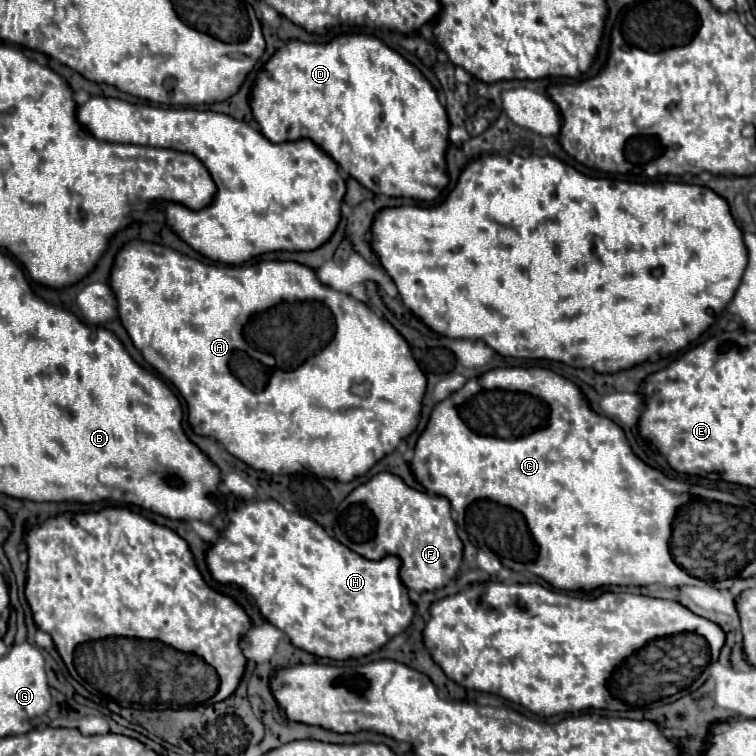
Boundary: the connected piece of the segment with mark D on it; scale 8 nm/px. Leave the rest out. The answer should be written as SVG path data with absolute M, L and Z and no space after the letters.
M340 35L340 37L332 39L330 43L290 41L284 49L278 49L276 55L258 73L258 81L254 83L254 89L252 89L252 113L254 113L254 119L258 121L258 125L262 127L262 133L270 141L282 143L282 141L310 139L328 157L332 157L344 173L348 173L350 177L354 177L358 183L362 183L366 189L370 189L374 193L382 193L382 195L388 195L388 197L410 197L410 199L418 199L418 201L434 201L442 193L438 189L444 189L450 183L450 175L448 175L448 169L446 169L446 149L448 149L450 123L448 123L448 115L446 115L446 111L444 111L444 107L438 99L438 93L434 91L430 81L412 63L408 63L402 55L398 55L396 51L386 47L376 37L370 37L370 35Z

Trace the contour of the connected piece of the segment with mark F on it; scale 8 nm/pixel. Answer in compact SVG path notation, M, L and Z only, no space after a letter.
M392 473L374 475L338 505L334 537L354 553L372 561L386 555L400 557L400 577L408 589L418 593L448 585L462 563L464 545L450 515L450 501L412 489Z

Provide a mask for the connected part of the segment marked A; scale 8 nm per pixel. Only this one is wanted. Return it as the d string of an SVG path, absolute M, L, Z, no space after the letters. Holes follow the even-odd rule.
M130 241L116 255L110 285L116 291L120 321L136 349L186 399L192 429L198 435L218 439L230 455L258 471L270 475L306 471L348 483L366 475L374 463L392 453L418 427L426 375L406 339L362 301L320 283L316 273L306 265L294 261L258 261L240 267L208 265L170 247ZM292 301L304 301L298 303L298 319L290 317L290 309L294 309ZM242 329L258 351L248 345ZM358 381L370 381L370 397L362 399L350 393L350 387Z

